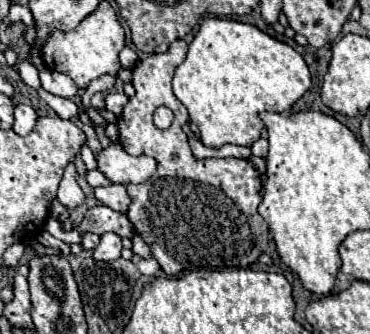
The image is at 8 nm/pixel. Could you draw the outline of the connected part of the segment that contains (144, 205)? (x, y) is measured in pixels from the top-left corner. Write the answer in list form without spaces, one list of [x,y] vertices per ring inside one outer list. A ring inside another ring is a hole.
[[[175,41],[165,53],[151,55],[147,59],[141,59],[133,67],[133,87],[135,97],[129,99],[129,103],[123,107],[123,113],[119,115],[119,137],[121,145],[129,155],[149,155],[157,161],[157,171],[149,181],[141,185],[127,185],[127,193],[131,197],[131,205],[127,211],[129,221],[139,231],[143,241],[151,247],[153,257],[161,265],[161,269],[167,275],[177,275],[181,271],[201,269],[201,267],[213,267],[213,269],[225,269],[225,267],[249,267],[257,261],[257,257],[267,249],[269,245],[269,225],[267,221],[257,213],[257,207],[261,203],[261,181],[259,173],[247,159],[219,159],[219,167],[213,167],[213,159],[195,159],[189,149],[187,135],[183,133],[183,125],[189,119],[187,109],[183,103],[175,97],[171,89],[171,79],[177,69],[177,65],[187,55],[187,43]],[[157,107],[169,107],[175,115],[175,121],[171,129],[157,129],[153,125],[153,111]]]

